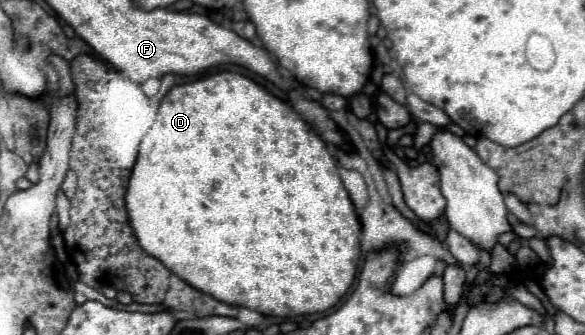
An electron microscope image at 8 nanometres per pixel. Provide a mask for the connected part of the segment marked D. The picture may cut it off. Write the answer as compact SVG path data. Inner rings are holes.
M222 70L222 72L216 72L216 74L206 74L206 75L203 75L203 76L201 76L201 77L199 77L199 78L196 78L196 79L193 79L193 80L192 80L192 81L190 81L190 82L186 82L186 84L176 84L176 86L172 86L172 88L170 88L170 90L166 90L166 93L167 93L167 91L168 91L168 94L166 94L166 96L158 96L158 94L160 94L160 91L158 91L158 93L157 93L157 101L156 101L156 99L155 99L155 100L153 100L153 102L150 102L150 106L152 106L152 110L154 110L154 112L155 112L155 109L158 109L158 114L156 114L156 122L154 122L154 126L152 126L152 128L150 128L150 130L148 130L148 134L146 134L146 136L144 136L144 140L142 140L142 144L140 144L140 152L138 152L138 160L136 160L136 163L135 163L135 165L134 165L134 167L133 167L133 170L132 170L132 174L130 174L130 182L128 182L128 190L126 190L126 212L128 212L128 222L130 222L130 226L132 226L132 230L134 230L134 234L136 234L136 238L138 238L138 244L140 244L140 246L142 246L142 248L144 248L144 250L146 250L146 252L148 252L148 254L150 254L150 256L154 256L154 258L158 258L158 260L160 260L160 262L162 262L162 264L164 264L164 266L166 266L166 268L168 268L168 270L172 270L172 272L174 272L174 274L178 274L178 276L180 276L180 278L182 278L182 280L184 280L184 282L188 282L188 284L190 284L190 286L194 286L194 288L196 288L196 290L202 290L202 292L206 292L206 294L212 294L212 296L214 296L214 298L218 298L218 300L222 300L222 302L226 302L226 304L232 304L232 306L246 306L246 308L252 308L252 310L256 310L256 312L260 312L260 314L268 314L268 316L284 316L284 318L286 318L286 316L300 316L300 314L316 314L316 312L326 312L326 310L330 310L330 309L332 309L332 306L336 306L336 304L338 304L338 302L339 302L339 301L340 301L340 300L341 300L341 298L342 298L342 296L344 296L344 295L345 295L345 294L346 294L346 293L347 293L347 292L348 292L348 288L350 288L350 286L352 286L352 282L354 282L354 276L356 276L356 268L358 268L358 264L356 264L356 262L358 262L358 260L360 260L360 222L358 222L358 216L356 216L356 208L354 208L354 204L352 204L352 200L350 200L350 196L348 196L348 192L346 192L346 188L344 188L344 184L342 184L342 180L340 180L340 174L336 174L336 172L338 172L338 164L336 164L336 160L334 160L334 158L332 158L332 154L330 154L330 152L328 152L328 146L326 146L326 142L324 142L324 140L322 140L322 136L320 136L320 134L318 134L318 132L316 132L316 130L314 130L314 126L310 126L310 124L308 124L308 122L306 122L306 120L302 120L302 116L300 116L300 114L298 114L298 112L296 112L296 110L294 110L294 108L292 108L292 106L290 106L290 104L288 104L288 102L284 102L284 100L280 100L280 98L276 98L276 96L274 96L274 94L270 94L270 92L268 92L268 90L266 90L266 88L262 88L262 86L260 86L260 84L256 84L256 82L254 82L254 80L252 80L252 78L248 78L248 76L244 76L244 75L242 75L242 74L238 74L238 72L230 72L230 70Z

